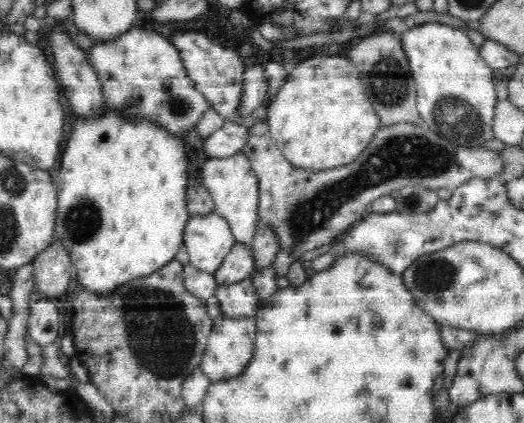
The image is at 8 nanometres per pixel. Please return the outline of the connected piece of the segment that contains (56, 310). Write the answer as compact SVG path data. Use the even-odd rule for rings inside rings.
M40 297L30 305L27 335L40 347L59 341L63 333L62 308L58 300Z

